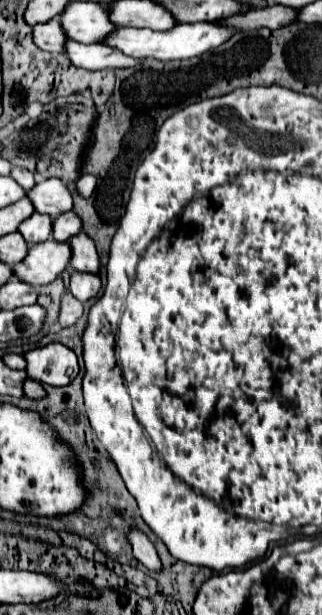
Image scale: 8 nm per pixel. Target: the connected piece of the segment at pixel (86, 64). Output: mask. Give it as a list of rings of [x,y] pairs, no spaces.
[[[78,41],[66,43],[68,59],[82,69],[98,71],[98,69],[128,69],[144,63],[146,59],[132,59],[122,51],[116,51],[108,45],[84,45]]]

